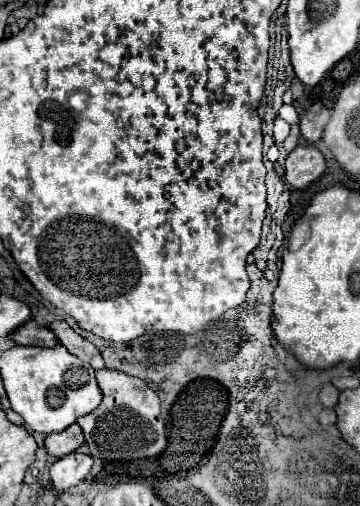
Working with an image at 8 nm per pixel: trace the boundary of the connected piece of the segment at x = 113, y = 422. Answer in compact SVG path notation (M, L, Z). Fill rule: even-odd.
M114 369L96 371L96 379L98 379L98 387L104 393L104 399L98 405L98 409L78 419L90 455L102 459L116 459L116 461L160 455L168 443L166 443L166 425L160 415L158 393L150 389L146 381Z

